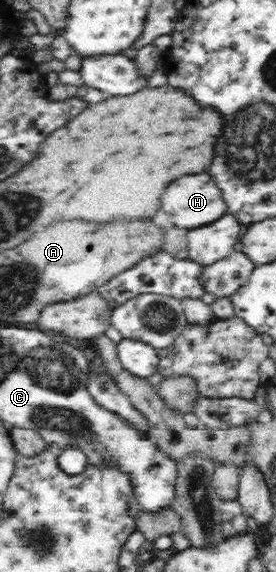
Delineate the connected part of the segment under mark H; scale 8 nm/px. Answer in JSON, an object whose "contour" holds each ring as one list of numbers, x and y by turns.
{"contour":[[205,173,185,175,179,177,175,183,171,183,171,187,167,187,167,191,161,197,161,207,169,215,168,219,175,227,188,230,213,223,215,219,227,213,227,207,219,195,219,187,211,179,211,175]]}

